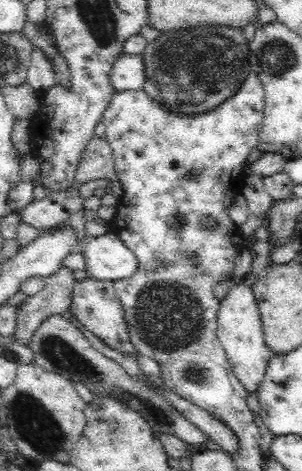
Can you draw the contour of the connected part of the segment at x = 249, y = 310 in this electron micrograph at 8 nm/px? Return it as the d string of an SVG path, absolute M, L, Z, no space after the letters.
M234 285L226 299L222 301L222 309L217 313L217 338L222 345L233 372L248 393L257 393L270 359L274 356L264 343L263 326L261 325L259 308L255 291Z

